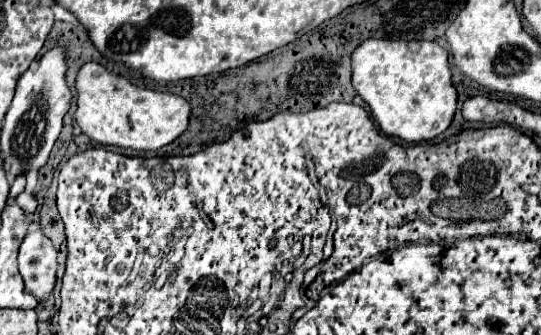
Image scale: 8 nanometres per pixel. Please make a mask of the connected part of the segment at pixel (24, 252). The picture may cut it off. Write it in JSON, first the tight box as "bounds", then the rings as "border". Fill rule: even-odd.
{"bounds":[19,230,57,304],"border":[[[41,230],[29,232],[19,248],[19,272],[27,292],[31,292],[39,304],[45,302],[55,288],[57,254],[57,248]]]}

